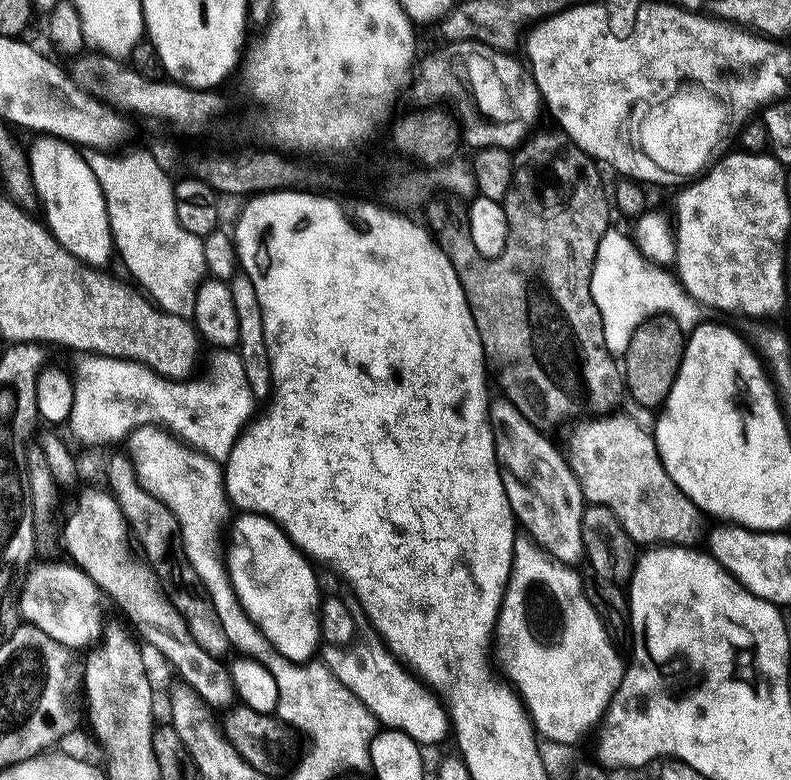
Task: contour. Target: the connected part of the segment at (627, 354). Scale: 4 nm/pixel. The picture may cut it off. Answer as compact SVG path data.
M659 314L641 322L638 330L630 338L630 346L626 346L622 357L622 379L627 393L634 396L660 396L666 398L676 381L678 370L682 366L685 329L680 329L678 321L672 314Z

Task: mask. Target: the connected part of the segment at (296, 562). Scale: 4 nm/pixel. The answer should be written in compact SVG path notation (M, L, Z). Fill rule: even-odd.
M245 512L237 517L230 536L230 554L226 556L232 589L264 637L287 660L303 665L317 655L322 644L319 610L322 591L308 565L309 557L295 548L285 532L267 516Z

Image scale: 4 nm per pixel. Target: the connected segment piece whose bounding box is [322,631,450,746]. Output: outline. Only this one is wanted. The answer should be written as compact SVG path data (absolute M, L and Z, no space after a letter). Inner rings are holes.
M361 631L358 639L347 646L324 644L323 664L345 690L357 696L355 699L359 707L365 713L368 711L367 715L373 721L381 720L385 729L402 731L421 746L440 744L447 736L449 739L449 729L448 732L444 729L448 724L448 716L444 713L445 705L388 651L383 640L374 638L373 633L368 632Z

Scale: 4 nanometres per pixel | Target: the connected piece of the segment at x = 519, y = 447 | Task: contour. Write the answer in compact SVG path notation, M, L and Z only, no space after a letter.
M511 407L508 412L506 419L497 419L497 422L493 423L492 437L496 443L496 464L500 468L500 477L504 483L506 498L512 507L512 514L516 517L517 525L548 555L555 560L561 560L563 564L576 566L579 560L585 559L582 518L586 501L580 483L576 481L567 459L558 454L551 439L541 429L534 427L526 414L522 414L522 410Z

